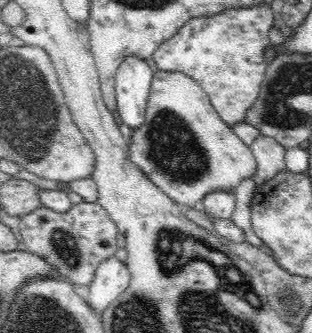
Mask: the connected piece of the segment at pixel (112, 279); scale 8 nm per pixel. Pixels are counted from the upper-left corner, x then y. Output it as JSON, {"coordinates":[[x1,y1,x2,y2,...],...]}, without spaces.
{"coordinates":[[108,256,96,264,91,282,86,285,85,293,91,307,101,311,109,301,116,300,129,281,129,272,116,256]]}

